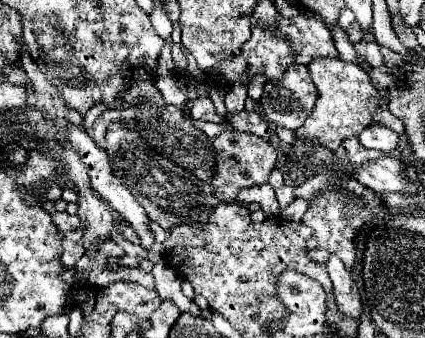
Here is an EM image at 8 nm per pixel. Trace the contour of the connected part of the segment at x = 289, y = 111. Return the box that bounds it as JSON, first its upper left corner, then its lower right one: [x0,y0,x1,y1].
[260,65,318,131]

